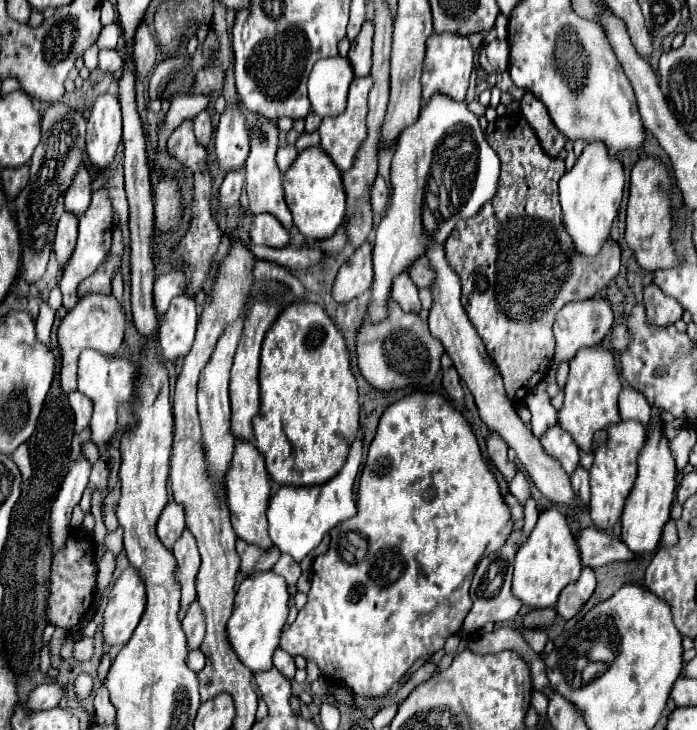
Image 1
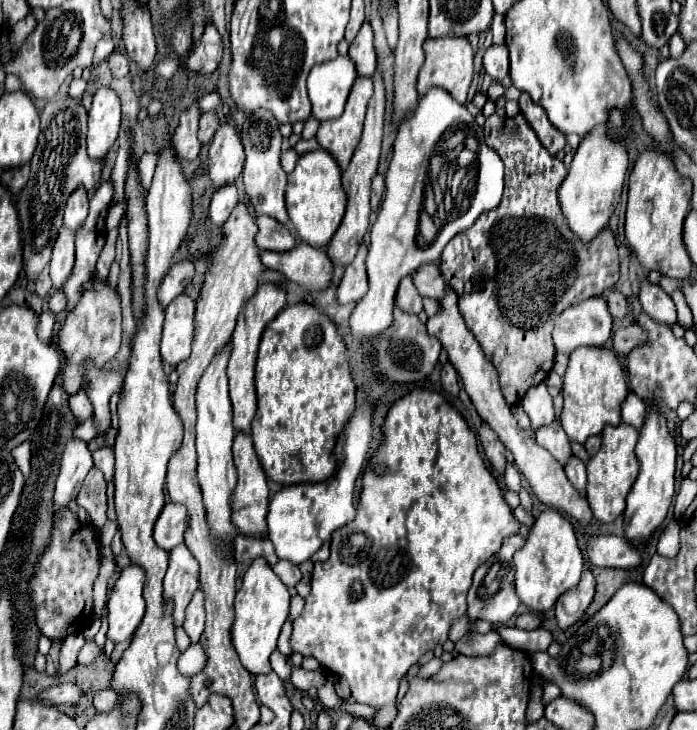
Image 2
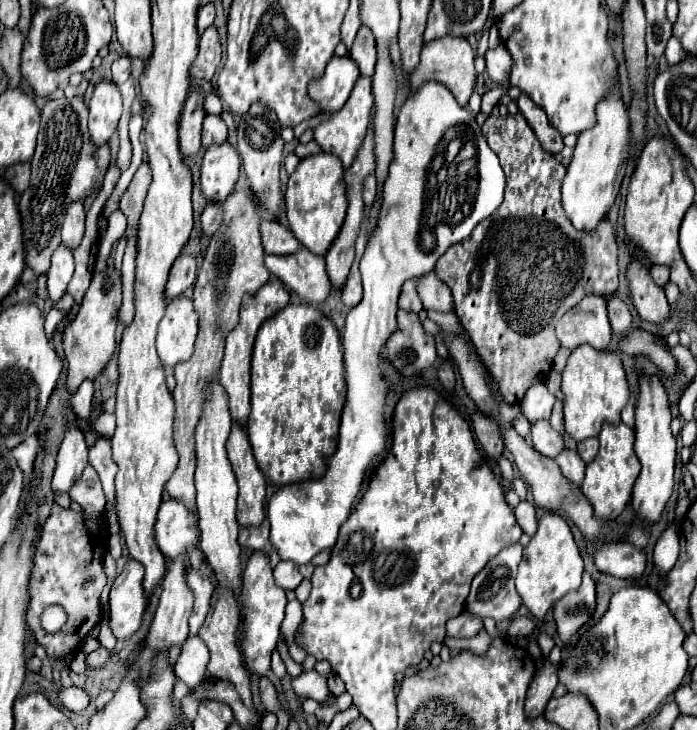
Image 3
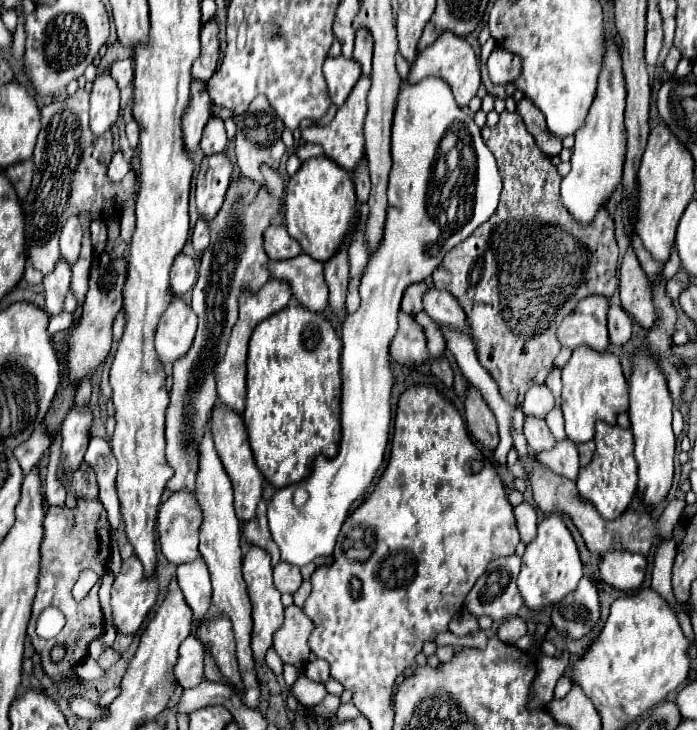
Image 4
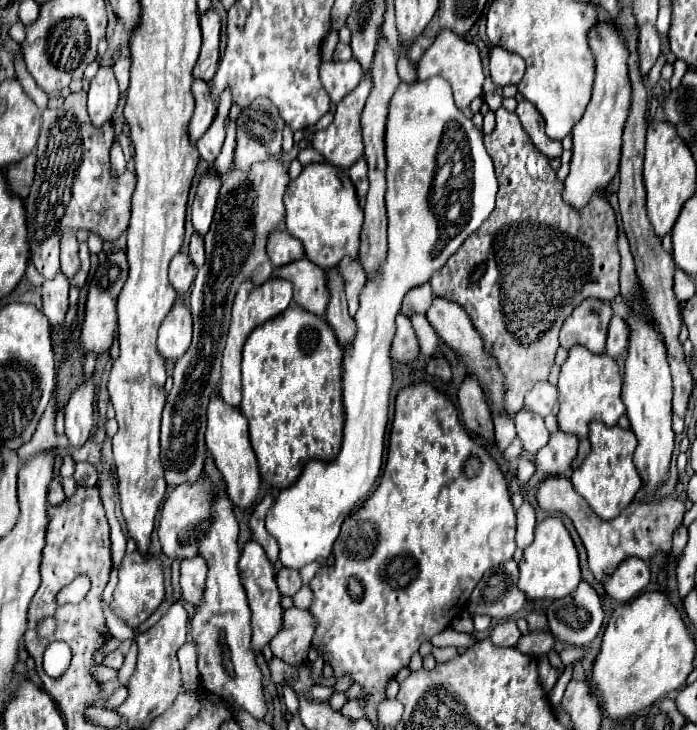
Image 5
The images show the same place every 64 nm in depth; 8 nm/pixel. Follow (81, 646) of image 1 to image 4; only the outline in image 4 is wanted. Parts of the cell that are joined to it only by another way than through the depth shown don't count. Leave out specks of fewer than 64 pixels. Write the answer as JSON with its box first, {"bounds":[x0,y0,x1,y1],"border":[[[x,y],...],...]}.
{"bounds":[98,648,120,670],"border":[[[106,648],[106,650],[104,650],[104,654],[98,658],[98,664],[100,664],[102,668],[106,668],[106,670],[108,670],[108,668],[110,668],[110,666],[114,666],[118,660],[120,660],[120,652],[116,652],[114,648]]]}

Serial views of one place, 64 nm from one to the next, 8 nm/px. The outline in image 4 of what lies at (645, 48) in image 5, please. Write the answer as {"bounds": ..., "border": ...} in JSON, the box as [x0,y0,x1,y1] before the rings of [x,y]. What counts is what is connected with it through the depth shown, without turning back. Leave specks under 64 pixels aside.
{"bounds":[646,2,662,66],"border":[[[652,2],[648,6],[648,16],[646,16],[646,64],[648,66],[654,66],[656,64],[656,58],[658,58],[658,52],[662,48],[662,20],[660,20],[660,14],[658,14],[658,2]]]}

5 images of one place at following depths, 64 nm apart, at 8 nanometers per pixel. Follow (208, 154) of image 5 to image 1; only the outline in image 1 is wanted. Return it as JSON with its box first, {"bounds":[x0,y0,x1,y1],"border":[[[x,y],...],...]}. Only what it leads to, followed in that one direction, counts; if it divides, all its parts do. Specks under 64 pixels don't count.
{"bounds":[194,110,212,146],"border":[[[206,110],[194,118],[194,134],[202,146],[206,146],[210,142],[210,122],[212,122],[212,118]]]}

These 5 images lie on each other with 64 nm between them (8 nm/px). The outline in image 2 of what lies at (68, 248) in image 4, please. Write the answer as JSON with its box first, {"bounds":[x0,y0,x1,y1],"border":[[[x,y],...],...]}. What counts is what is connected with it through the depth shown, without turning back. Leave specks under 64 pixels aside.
{"bounds":[64,190,88,234],"border":[[[76,190],[66,204],[66,212],[64,212],[64,226],[72,232],[78,234],[78,230],[82,228],[84,220],[86,220],[86,212],[88,212],[88,194],[84,190]]]}

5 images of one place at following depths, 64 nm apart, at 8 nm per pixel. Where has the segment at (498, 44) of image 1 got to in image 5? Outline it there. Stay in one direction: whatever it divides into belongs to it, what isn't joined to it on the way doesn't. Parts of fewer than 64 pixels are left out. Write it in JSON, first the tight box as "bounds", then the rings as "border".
{"bounds":[490,46,524,86],"border":[[[496,46],[490,50],[490,78],[496,86],[518,84],[522,76],[524,60],[520,60],[520,56]]]}

